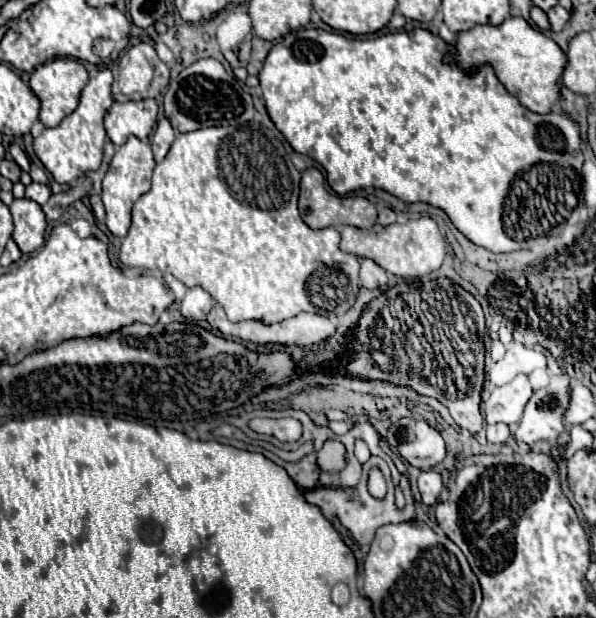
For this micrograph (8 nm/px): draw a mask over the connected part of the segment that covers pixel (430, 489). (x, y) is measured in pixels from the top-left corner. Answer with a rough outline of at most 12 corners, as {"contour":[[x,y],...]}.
{"contour":[[430,469],[418,477],[424,505],[434,505],[440,491],[440,473]]}

